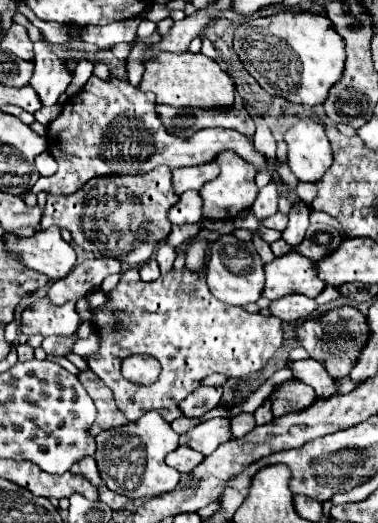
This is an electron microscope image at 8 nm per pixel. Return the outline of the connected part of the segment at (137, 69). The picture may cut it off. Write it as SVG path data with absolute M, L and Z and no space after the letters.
M139 43L139 45L135 45L133 47L133 51L131 51L131 55L129 55L129 59L127 59L127 75L129 75L129 83L133 85L133 87L139 87L139 83L141 83L141 77L143 77L143 71L145 71L145 67L139 63L139 55L143 53L147 49L147 45L143 45L143 43Z

